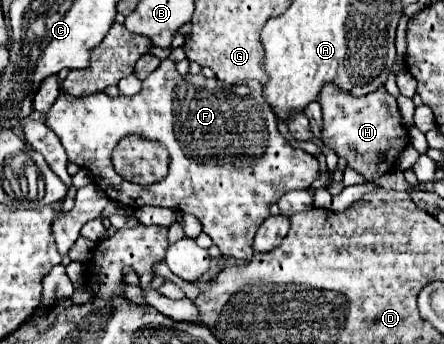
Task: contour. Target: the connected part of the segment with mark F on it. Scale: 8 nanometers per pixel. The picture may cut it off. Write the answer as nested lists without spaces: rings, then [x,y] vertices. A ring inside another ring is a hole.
[[[164,59],[160,67],[144,79],[142,91],[134,97],[106,97],[106,93],[92,93],[84,97],[70,97],[68,93],[60,95],[46,115],[46,125],[60,137],[68,153],[68,161],[88,169],[108,199],[132,211],[144,205],[154,205],[192,213],[202,223],[202,231],[214,241],[224,257],[244,261],[250,261],[254,255],[252,239],[262,221],[270,217],[270,205],[292,189],[308,189],[318,175],[318,161],[302,149],[290,147],[280,135],[276,117],[264,101],[262,85],[258,81],[248,81],[238,87],[198,75],[198,85],[190,85],[188,77],[182,77],[170,59]],[[132,133],[158,141],[170,151],[170,173],[160,183],[146,187],[134,185],[112,169],[110,155],[116,143]]]

